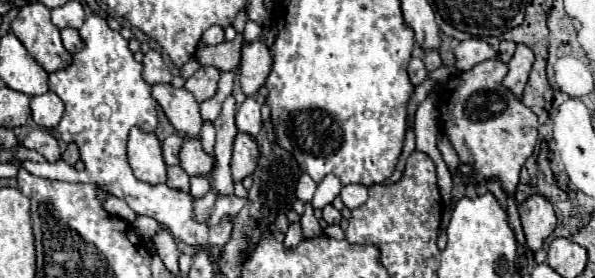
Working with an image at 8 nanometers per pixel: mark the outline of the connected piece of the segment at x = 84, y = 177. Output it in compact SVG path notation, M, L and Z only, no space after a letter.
M89 16L83 24L83 42L85 48L77 54L73 54L73 64L57 70L53 74L49 74L49 90L53 90L65 104L65 114L57 126L61 138L65 142L75 142L79 146L81 152L81 160L85 162L85 170L77 172L71 170L71 176L67 176L69 182L99 182L107 192L111 192L111 196L117 196L121 200L125 200L129 204L129 208L135 214L143 214L143 216L151 216L155 218L161 226L165 226L177 240L195 246L195 248L209 248L211 254L215 258L221 258L221 248L211 246L209 244L209 228L217 226L223 218L233 220L239 210L245 206L245 198L237 198L235 194L227 194L227 198L219 198L215 200L215 206L209 214L207 222L197 222L195 212L193 212L193 204L189 200L187 192L181 190L173 190L167 184L159 184L159 186L151 186L147 182L141 182L133 176L133 170L127 162L127 134L133 126L139 126L143 130L155 130L157 128L157 102L151 96L151 86L141 78L141 70L143 66L139 62L135 62L133 52L129 50L129 42L115 30L111 30L107 26L107 22L101 16Z

